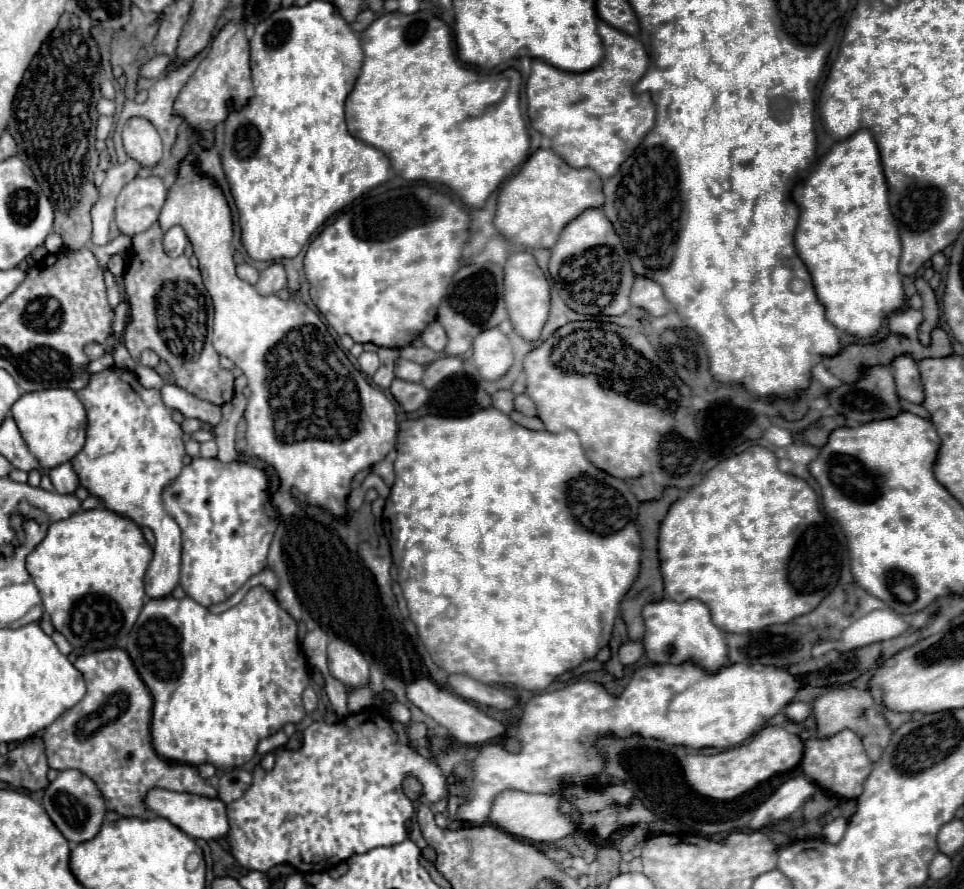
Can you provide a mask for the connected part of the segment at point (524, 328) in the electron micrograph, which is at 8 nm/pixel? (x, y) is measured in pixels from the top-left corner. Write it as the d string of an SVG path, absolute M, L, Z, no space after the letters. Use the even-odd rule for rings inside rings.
M517 250L509 256L509 260L505 264L505 286L503 286L503 290L505 290L507 314L509 314L509 320L515 328L515 332L527 342L537 340L541 336L541 328L549 316L551 294L549 294L549 282L547 282L545 274L537 266L537 262L529 250Z

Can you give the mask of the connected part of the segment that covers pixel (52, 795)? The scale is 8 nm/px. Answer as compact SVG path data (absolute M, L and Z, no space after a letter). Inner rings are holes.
M79 770L59 772L59 776L45 790L41 802L43 802L43 808L47 810L49 818L55 822L55 826L61 830L61 834L71 844L81 844L81 842L91 840L101 830L103 818L107 814L105 800L103 800L103 794L99 792L97 784Z

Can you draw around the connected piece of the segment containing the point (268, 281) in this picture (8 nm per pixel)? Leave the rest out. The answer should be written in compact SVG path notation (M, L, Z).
M277 262L271 264L267 270L263 270L261 276L259 276L259 282L255 284L257 292L263 294L263 296L277 294L285 286L287 286L287 274L285 274L285 268Z

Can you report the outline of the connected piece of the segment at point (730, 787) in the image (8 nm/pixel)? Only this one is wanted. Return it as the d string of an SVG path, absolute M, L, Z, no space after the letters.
M767 726L763 732L757 734L757 738L729 748L719 754L703 756L703 754L691 754L683 760L683 770L687 782L703 796L715 798L715 800L731 800L737 798L757 784L769 780L771 776L785 774L793 770L803 756L803 742L799 736L787 732L783 726Z

